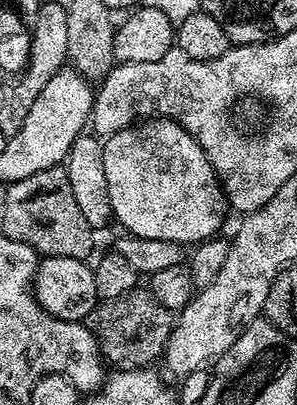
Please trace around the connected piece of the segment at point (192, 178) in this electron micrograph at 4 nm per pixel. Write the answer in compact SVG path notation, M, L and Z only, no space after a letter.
M156 117L152 120L141 120L132 126L128 126L126 130L120 130L115 134L110 134L104 139L103 145L103 168L107 172L107 188L111 192L111 204L113 205L113 216L116 225L121 225L122 231L128 232L135 238L146 238L147 240L163 240L164 242L176 242L178 244L186 244L185 242L193 242L192 244L200 244L209 241L218 233L217 230L225 222L225 210L227 211L227 199L225 191L221 188L221 179L217 177L215 168L211 164L211 160L207 156L207 152L203 152L203 148L198 144L197 139L189 135L189 132L181 127L180 122L173 121L172 118Z

